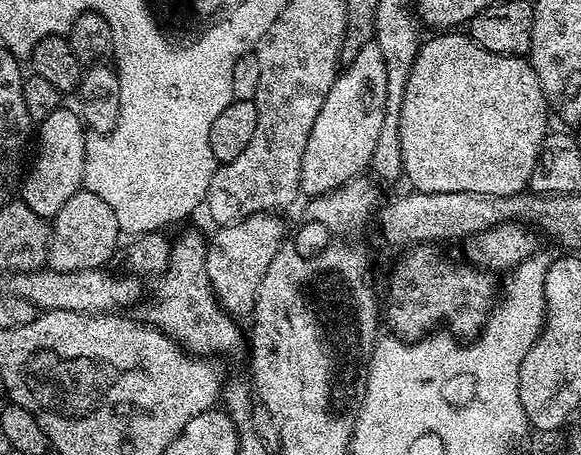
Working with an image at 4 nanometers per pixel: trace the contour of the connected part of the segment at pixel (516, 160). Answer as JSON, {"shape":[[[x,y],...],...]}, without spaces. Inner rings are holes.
{"shape":[[[435,33],[432,39],[424,38],[419,44],[419,52],[413,61],[413,69],[409,69],[409,81],[405,85],[405,97],[401,101],[399,114],[399,136],[401,137],[401,165],[403,175],[412,183],[415,191],[425,193],[477,193],[478,195],[517,195],[528,190],[535,163],[539,160],[539,150],[543,138],[549,133],[547,115],[549,104],[543,96],[541,85],[537,81],[537,73],[531,68],[526,58],[518,55],[498,55],[489,53],[489,49],[481,49],[471,40],[470,34]]]}

